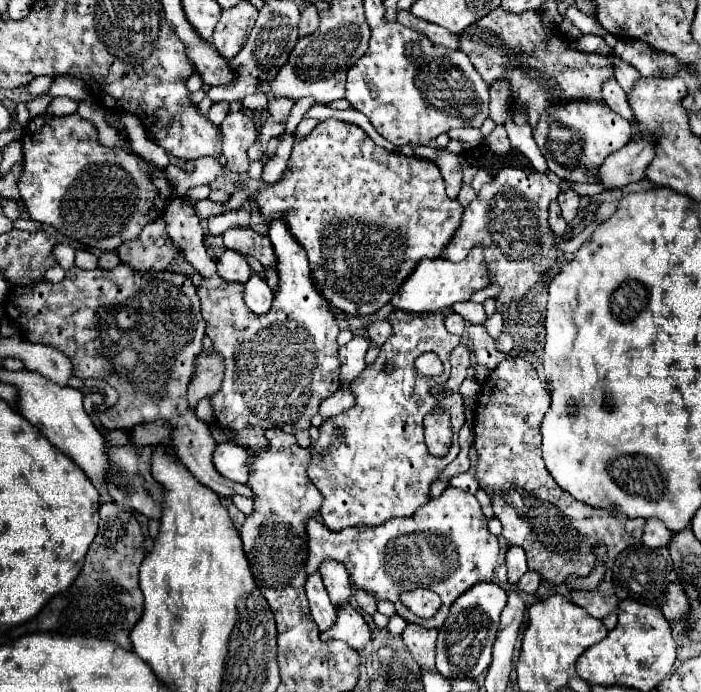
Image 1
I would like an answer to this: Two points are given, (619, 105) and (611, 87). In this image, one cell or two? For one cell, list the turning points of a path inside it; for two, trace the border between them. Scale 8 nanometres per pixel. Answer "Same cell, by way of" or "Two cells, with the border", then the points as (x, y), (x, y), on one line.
Same cell, by way of (617, 90)

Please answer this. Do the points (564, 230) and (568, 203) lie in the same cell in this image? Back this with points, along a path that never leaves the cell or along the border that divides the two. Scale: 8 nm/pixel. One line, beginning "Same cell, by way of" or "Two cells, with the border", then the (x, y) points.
Two cells, with the border (557, 200), (562, 213), (562, 218), (564, 218), (564, 220), (568, 223)

